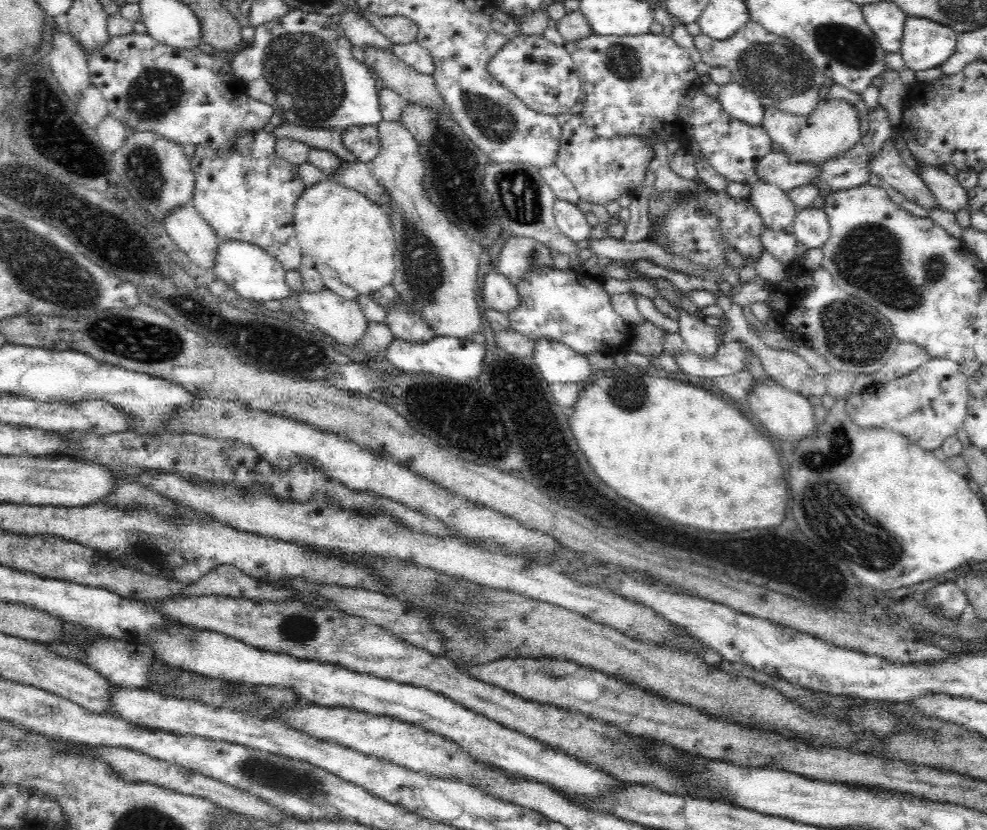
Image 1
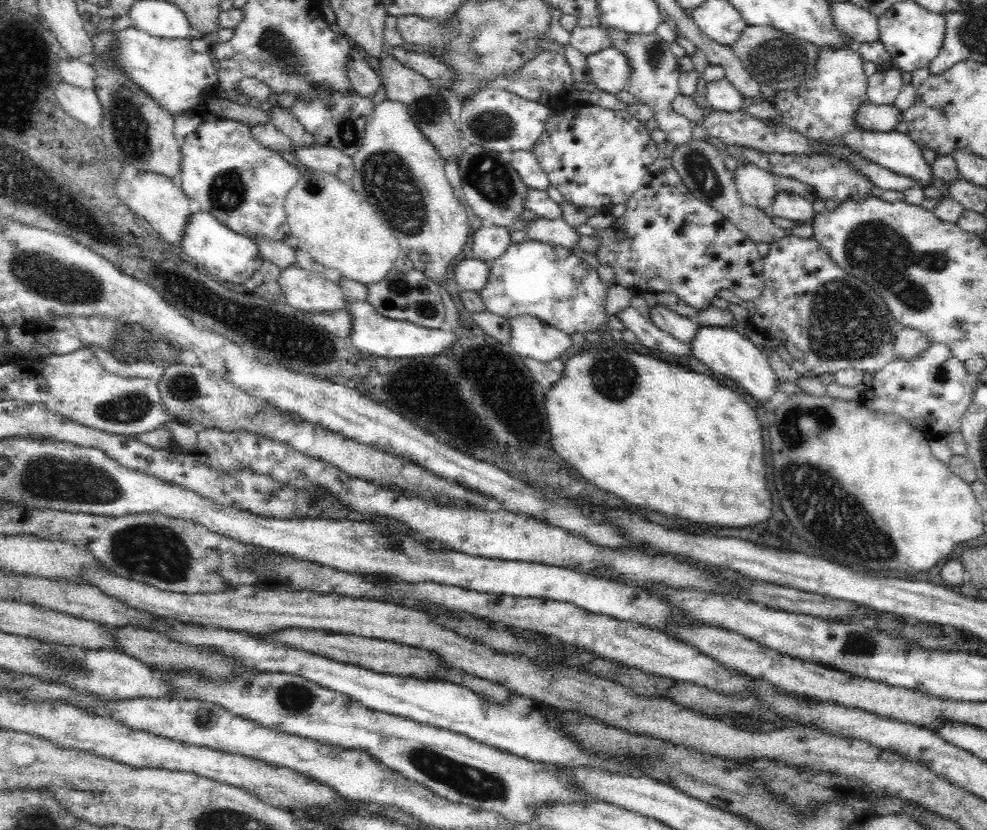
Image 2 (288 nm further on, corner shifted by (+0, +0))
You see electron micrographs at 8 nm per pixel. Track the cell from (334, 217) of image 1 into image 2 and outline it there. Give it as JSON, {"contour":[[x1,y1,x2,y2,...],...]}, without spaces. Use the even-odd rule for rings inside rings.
{"contour":[[304,170,304,176,288,192,284,210,288,214,290,234,296,236,298,246,302,250,306,250,324,268,338,270,342,274,342,278,348,278,348,280,354,280,354,282,360,282,366,286,380,282,382,278,388,276,388,272,394,268,396,260,400,258,398,238,392,234,392,230,386,228,386,224,382,224,378,220,378,214,374,212,372,204,362,194,358,194,354,188,350,188,346,182,338,180,332,174]]}

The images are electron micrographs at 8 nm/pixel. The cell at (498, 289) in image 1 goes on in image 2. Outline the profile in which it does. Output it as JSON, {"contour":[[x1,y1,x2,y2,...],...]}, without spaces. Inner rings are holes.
{"contour":[[478,258,462,260,454,266,454,282,460,292,480,292,490,276,490,264]]}

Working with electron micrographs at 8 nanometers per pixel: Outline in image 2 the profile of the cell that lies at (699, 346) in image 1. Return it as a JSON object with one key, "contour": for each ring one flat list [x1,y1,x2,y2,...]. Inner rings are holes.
{"contour":[[656,306,650,310,650,318,654,322,654,326,658,326,660,330,664,330,666,334,674,336,676,340,690,344,698,332,698,324,694,324,690,318,680,316,668,308]]}

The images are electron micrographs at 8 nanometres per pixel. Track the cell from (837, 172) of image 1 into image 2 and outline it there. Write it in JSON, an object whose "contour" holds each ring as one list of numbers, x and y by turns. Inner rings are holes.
{"contour":[[886,70,886,72,876,72,874,76,868,78,868,102,876,106,892,106,902,92,904,82,902,82,902,72,900,70]]}

